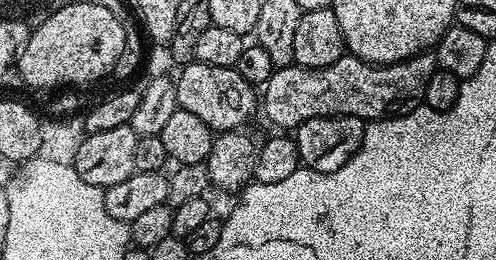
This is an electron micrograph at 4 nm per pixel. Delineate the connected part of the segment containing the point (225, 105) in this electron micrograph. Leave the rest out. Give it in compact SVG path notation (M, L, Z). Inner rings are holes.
M199 62L183 65L175 77L177 102L179 107L190 110L197 118L202 118L206 126L210 126L213 133L235 132L243 129L244 124L255 112L258 112L258 96L254 93L253 85L238 74L235 67L223 68L210 66ZM180 74L180 77L178 75Z

